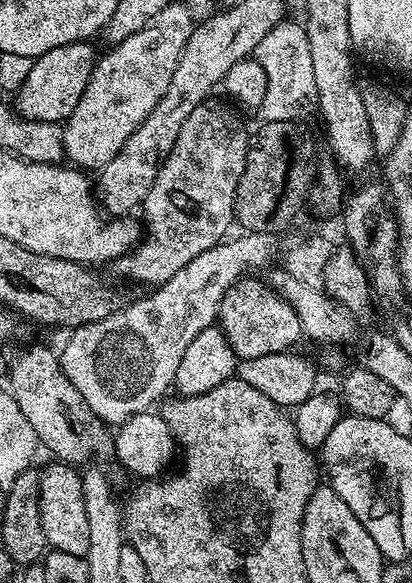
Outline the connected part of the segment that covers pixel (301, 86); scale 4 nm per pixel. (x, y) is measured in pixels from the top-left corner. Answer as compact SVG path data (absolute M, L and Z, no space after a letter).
M284 21L277 24L259 43L255 58L264 67L268 79L265 106L259 111L265 121L292 120L295 111L316 98L311 45L300 22Z

